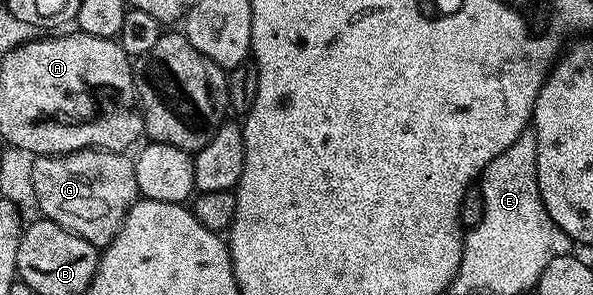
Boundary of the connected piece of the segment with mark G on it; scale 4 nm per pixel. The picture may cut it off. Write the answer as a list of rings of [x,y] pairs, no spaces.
[[[80,148],[77,152],[63,152],[61,154],[53,154],[51,156],[33,157],[34,165],[30,168],[30,184],[34,187],[34,200],[38,203],[38,208],[45,219],[56,222],[60,226],[64,226],[64,230],[75,232],[80,238],[84,238],[88,242],[92,242],[95,246],[105,246],[113,240],[115,233],[118,232],[119,226],[122,224],[123,217],[126,216],[127,209],[139,197],[139,190],[136,186],[136,170],[134,169],[133,159],[129,155],[120,152],[108,152],[105,148]]]

